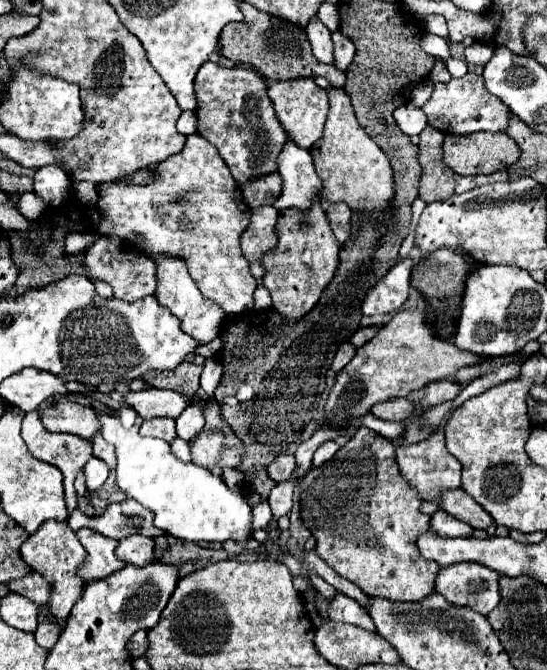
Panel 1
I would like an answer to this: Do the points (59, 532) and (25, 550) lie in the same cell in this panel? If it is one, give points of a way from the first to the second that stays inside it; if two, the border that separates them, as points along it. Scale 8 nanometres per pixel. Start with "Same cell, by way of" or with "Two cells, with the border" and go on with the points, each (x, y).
Same cell, by way of (45, 533)

